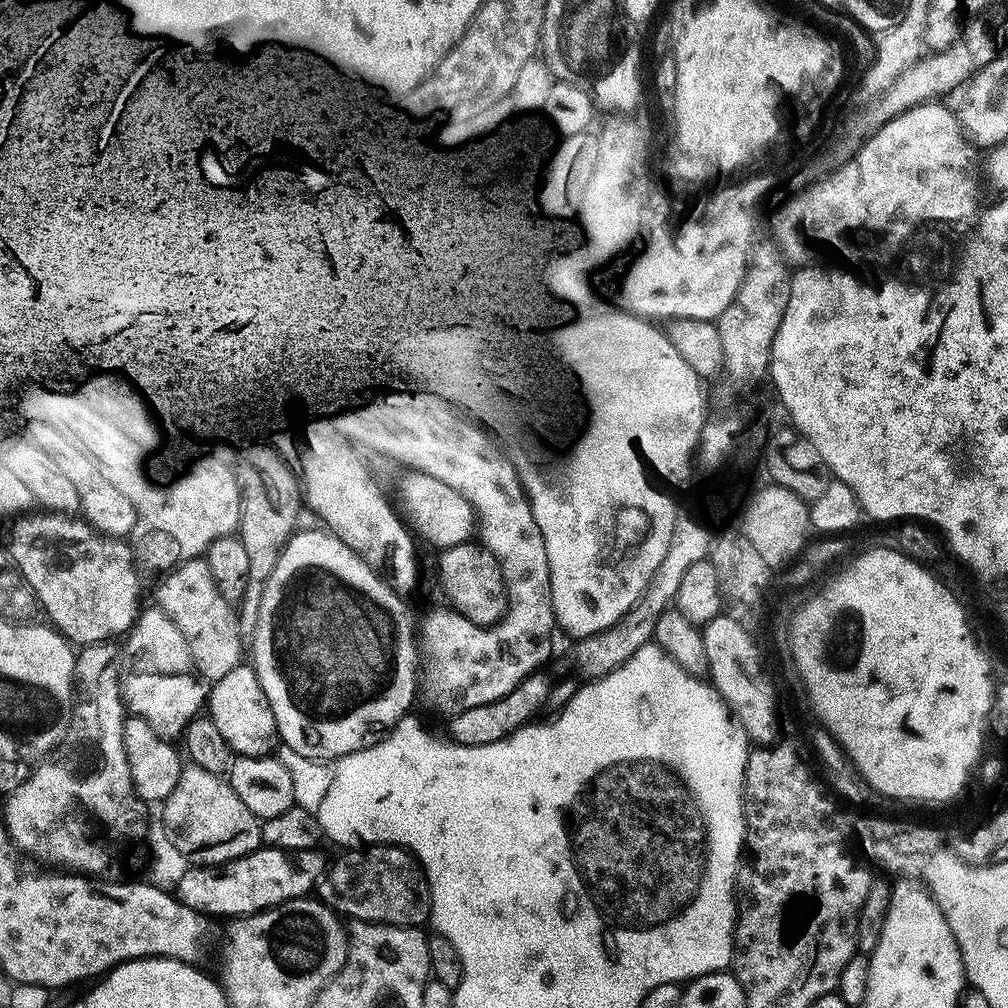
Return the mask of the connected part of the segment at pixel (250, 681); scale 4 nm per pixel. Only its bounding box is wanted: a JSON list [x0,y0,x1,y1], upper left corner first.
[210,666,280,757]

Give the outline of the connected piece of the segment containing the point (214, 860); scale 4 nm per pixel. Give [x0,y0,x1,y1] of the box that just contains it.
[166,766,264,868]

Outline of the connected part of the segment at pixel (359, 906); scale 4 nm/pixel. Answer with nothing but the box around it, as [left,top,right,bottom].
[327,846,432,928]

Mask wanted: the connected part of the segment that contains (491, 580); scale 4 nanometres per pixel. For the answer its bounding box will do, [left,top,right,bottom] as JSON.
[440,542,508,628]

